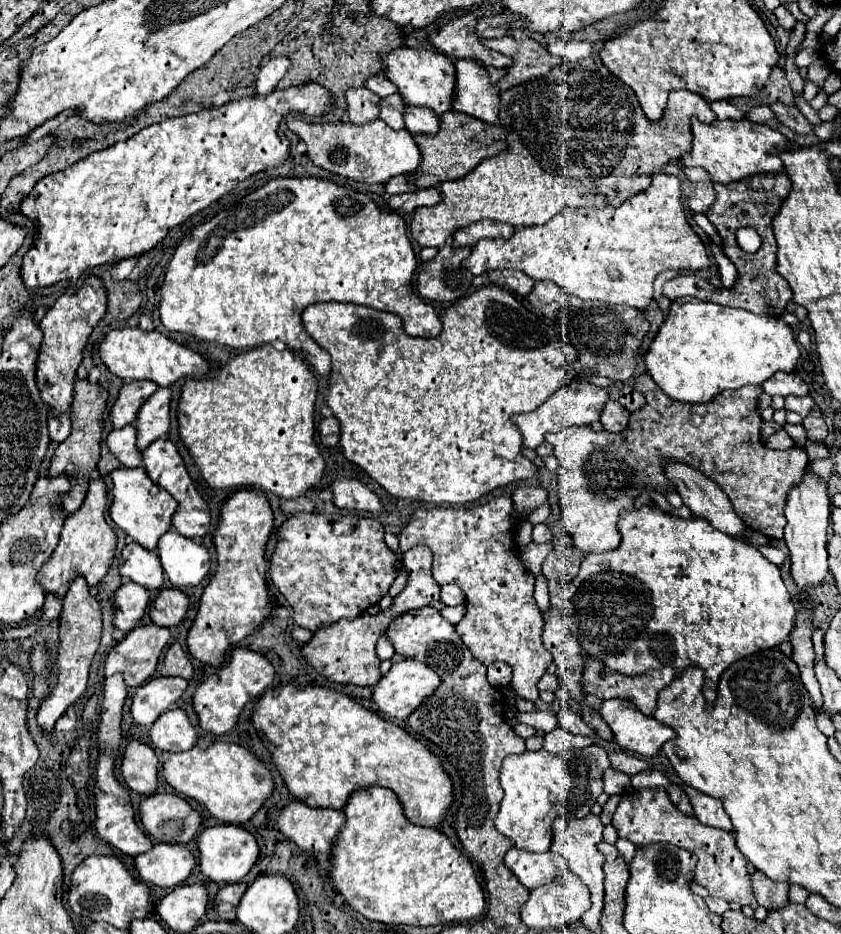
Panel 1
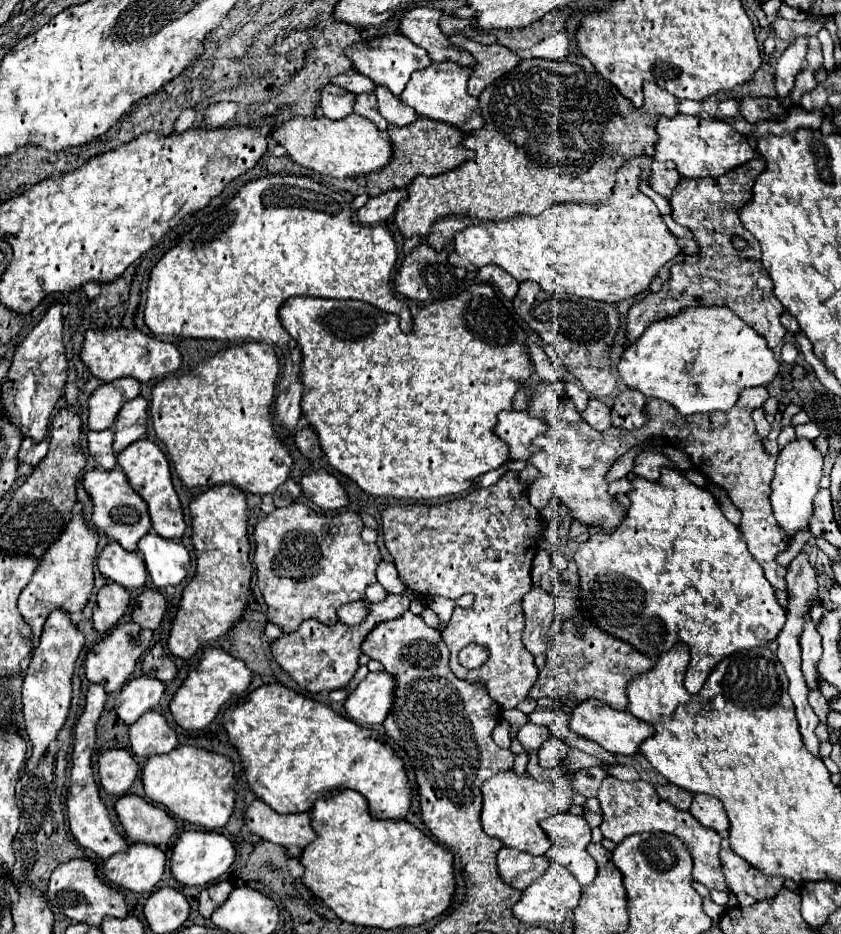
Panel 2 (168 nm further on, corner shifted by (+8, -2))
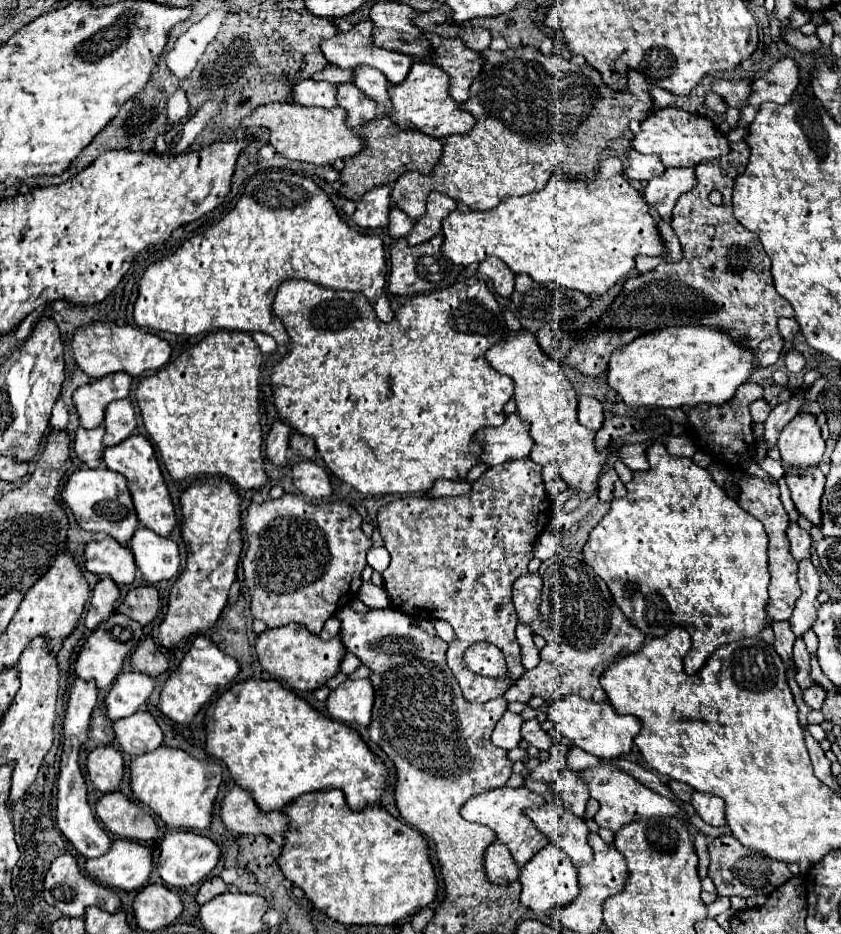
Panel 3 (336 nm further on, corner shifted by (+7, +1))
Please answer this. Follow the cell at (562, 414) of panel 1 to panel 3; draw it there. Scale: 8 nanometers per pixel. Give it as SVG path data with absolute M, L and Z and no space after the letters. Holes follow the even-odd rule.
M516 413L508 415L500 427L478 429L474 439L482 443L482 453L478 459L490 467L524 459L530 455L534 445L528 433L528 423L524 423Z

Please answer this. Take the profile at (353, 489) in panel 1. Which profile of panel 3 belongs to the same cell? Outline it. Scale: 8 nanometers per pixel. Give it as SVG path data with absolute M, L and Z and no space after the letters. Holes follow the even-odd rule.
M300 461L292 465L292 481L294 485L310 499L322 499L330 497L332 485L328 479L328 473L324 467L312 463L312 461Z

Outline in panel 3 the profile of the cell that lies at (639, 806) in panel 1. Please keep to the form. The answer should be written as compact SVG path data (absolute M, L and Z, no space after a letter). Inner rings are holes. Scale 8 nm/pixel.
M600 761L596 767L584 769L578 773L580 773L580 779L588 785L590 797L594 797L600 803L600 809L594 815L594 821L600 827L606 827L606 829L616 833L624 823L632 821L632 819L650 819L650 817L662 817L662 815L668 815L668 817L674 815L674 817L684 819L682 809L674 801L670 801L668 797L662 797L662 795L654 793L652 789L644 787L632 775L618 769L612 761Z

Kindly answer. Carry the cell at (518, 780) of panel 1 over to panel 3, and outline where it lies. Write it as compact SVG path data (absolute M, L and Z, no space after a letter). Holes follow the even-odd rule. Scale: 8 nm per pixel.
M500 787L500 789L492 789L492 793L480 793L480 797L472 797L462 807L460 815L466 821L482 823L482 825L490 827L494 831L496 839L510 849L514 863L518 867L524 867L544 845L548 845L548 837L544 833L540 833L536 829L536 825L528 817L524 817L524 813L522 813L526 807L540 807L540 805L544 805L544 797L532 793L526 787L518 787L518 789Z

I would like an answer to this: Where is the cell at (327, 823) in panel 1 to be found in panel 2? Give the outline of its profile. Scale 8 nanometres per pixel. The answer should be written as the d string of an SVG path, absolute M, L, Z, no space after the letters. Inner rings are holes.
M255 800L247 810L247 826L253 834L281 846L309 846L317 836L307 814L277 814L263 800Z

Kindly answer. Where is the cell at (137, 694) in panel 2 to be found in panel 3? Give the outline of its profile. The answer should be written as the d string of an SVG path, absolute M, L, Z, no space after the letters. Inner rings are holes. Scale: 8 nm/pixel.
M128 671L120 673L116 681L112 683L112 689L104 697L106 713L112 721L128 717L138 711L140 705L146 703L154 689L154 679L140 673L140 671Z

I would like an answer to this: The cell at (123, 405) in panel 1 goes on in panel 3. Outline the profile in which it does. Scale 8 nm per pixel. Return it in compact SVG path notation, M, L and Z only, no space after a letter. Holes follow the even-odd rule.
M110 373L102 379L94 379L74 391L72 401L80 417L80 427L94 429L104 421L104 409L116 399L124 399L130 393L132 377L128 373Z

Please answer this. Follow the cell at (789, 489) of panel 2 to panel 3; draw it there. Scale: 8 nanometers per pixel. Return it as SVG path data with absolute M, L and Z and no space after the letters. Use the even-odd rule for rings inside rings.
M800 413L796 415L780 433L778 449L782 455L782 465L818 465L824 455L824 439L816 423L816 415Z

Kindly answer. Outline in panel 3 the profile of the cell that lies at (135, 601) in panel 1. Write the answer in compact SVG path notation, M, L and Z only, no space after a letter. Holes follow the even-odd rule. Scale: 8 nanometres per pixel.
M104 577L98 581L98 585L92 591L92 599L90 599L90 609L86 613L84 625L86 629L96 629L96 625L100 625L104 619L110 617L110 613L114 611L114 603L118 601L120 591L114 585L114 581L110 577Z

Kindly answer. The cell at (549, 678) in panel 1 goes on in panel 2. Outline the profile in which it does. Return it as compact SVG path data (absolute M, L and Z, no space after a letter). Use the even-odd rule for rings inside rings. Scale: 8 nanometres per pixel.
M563 584L555 596L555 616L563 616L565 626L559 636L551 640L547 650L547 666L539 672L539 680L531 688L529 696L534 700L551 696L556 702L563 702L571 708L587 698L595 698L615 710L627 710L627 682L651 670L653 662L647 656L635 652L635 648L631 648L629 644L623 644L621 640L611 640L611 636L603 636L603 632L599 632L595 624L581 624L587 620L581 616L579 604L575 600L577 586Z

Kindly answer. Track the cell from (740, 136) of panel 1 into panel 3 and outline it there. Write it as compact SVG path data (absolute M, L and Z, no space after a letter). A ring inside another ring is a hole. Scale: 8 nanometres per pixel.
M664 107L664 109L652 111L640 123L640 133L632 137L630 145L632 145L632 149L636 149L640 153L658 155L666 167L688 167L688 165L696 167L702 159L722 157L730 149L730 143L712 125L710 119L706 119L698 113L688 113L688 111L676 109L676 107Z

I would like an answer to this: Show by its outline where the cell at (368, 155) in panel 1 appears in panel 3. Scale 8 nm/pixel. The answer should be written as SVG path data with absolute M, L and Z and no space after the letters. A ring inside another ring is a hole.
M268 103L260 105L250 117L242 119L240 125L266 127L270 131L268 141L278 155L292 161L306 161L312 165L332 165L344 157L354 157L354 153L360 153L360 149L364 147L360 135L344 125L344 109L340 107L322 109L302 107L298 103Z

